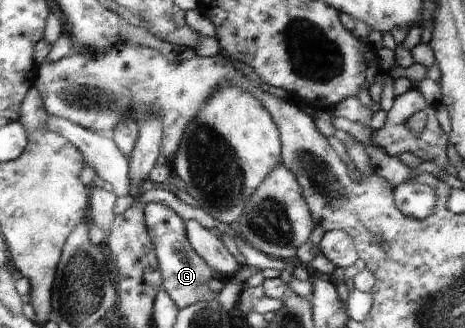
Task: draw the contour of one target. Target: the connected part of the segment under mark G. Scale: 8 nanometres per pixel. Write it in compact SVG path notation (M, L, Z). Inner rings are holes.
M150 202L144 205L144 218L162 275L160 290L172 296L179 309L185 309L198 301L213 297L208 284L213 277L213 270L191 247L186 236L185 222L179 215L160 202Z

